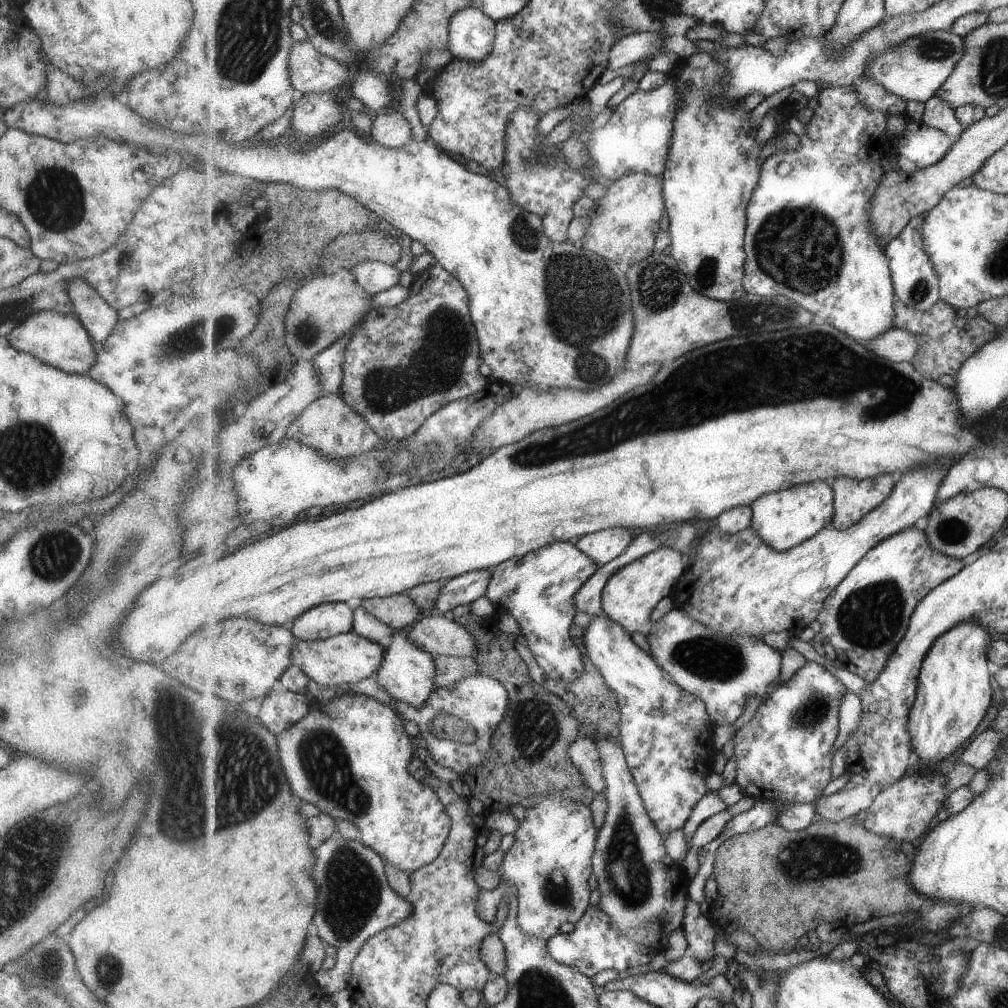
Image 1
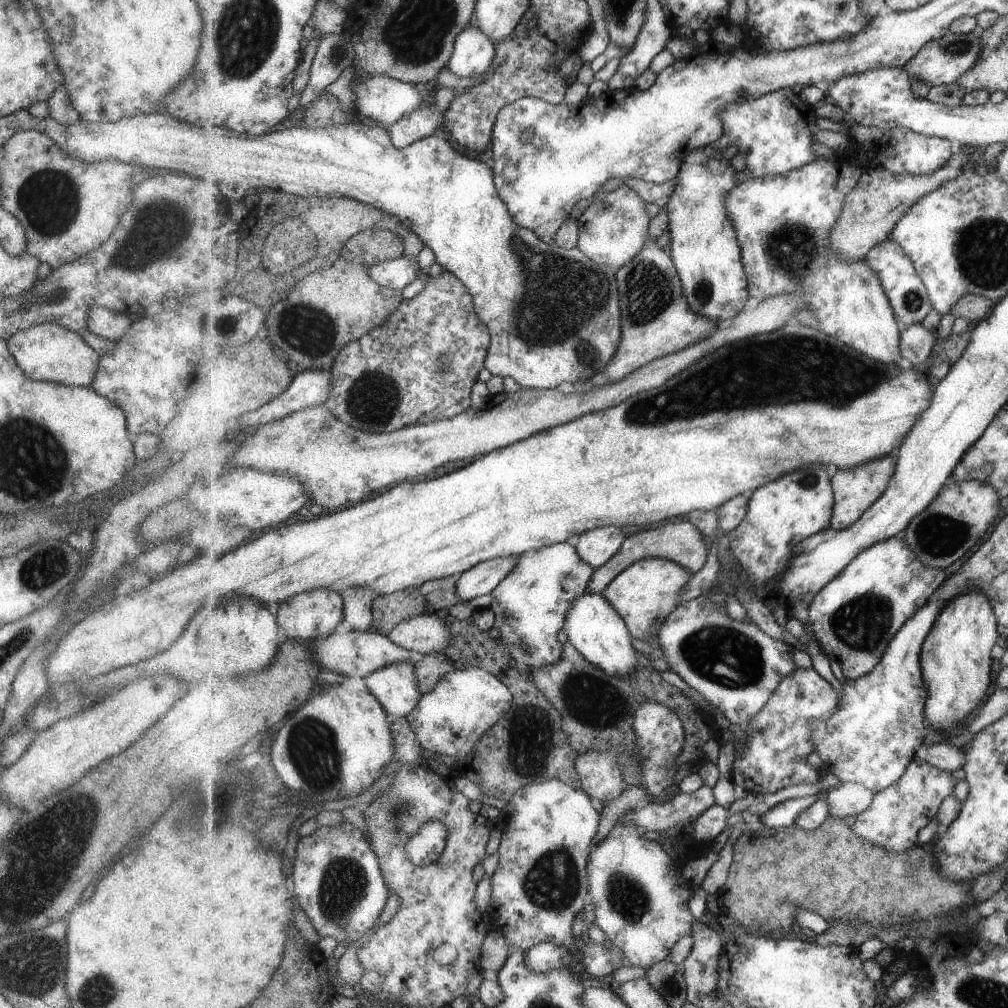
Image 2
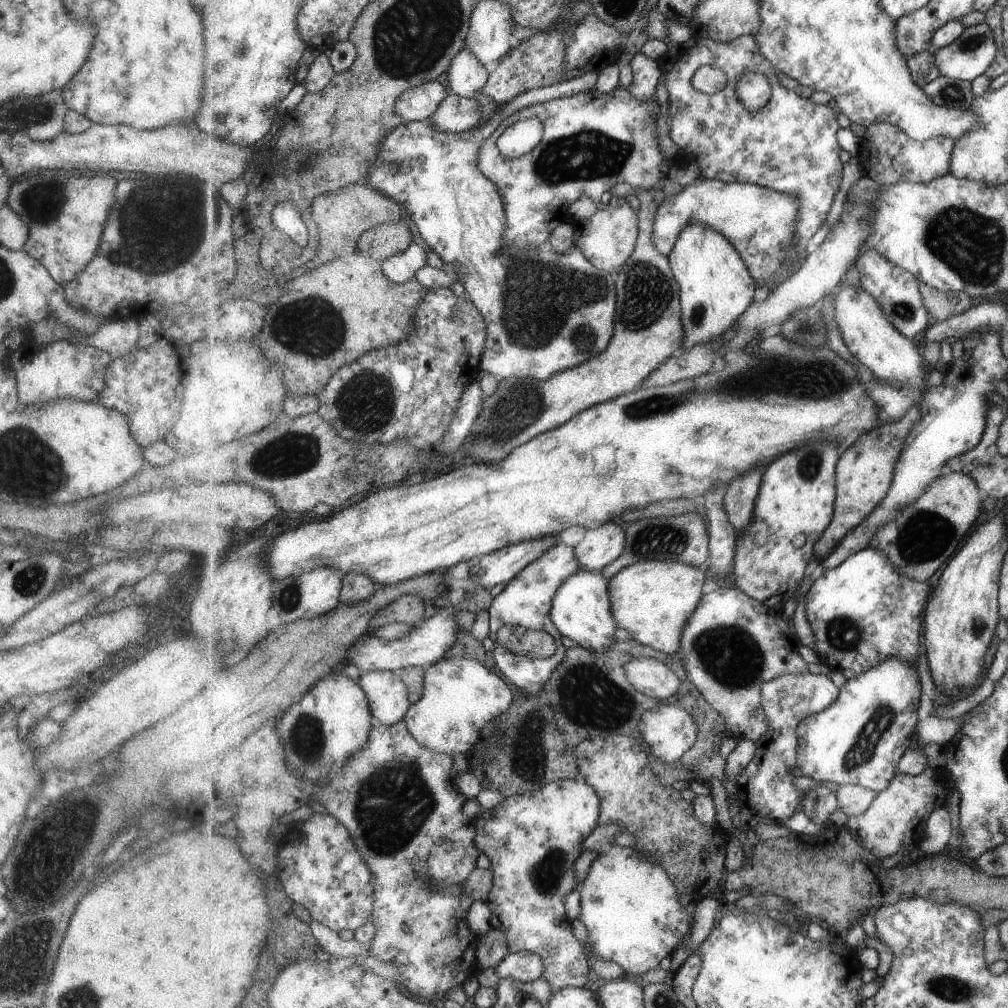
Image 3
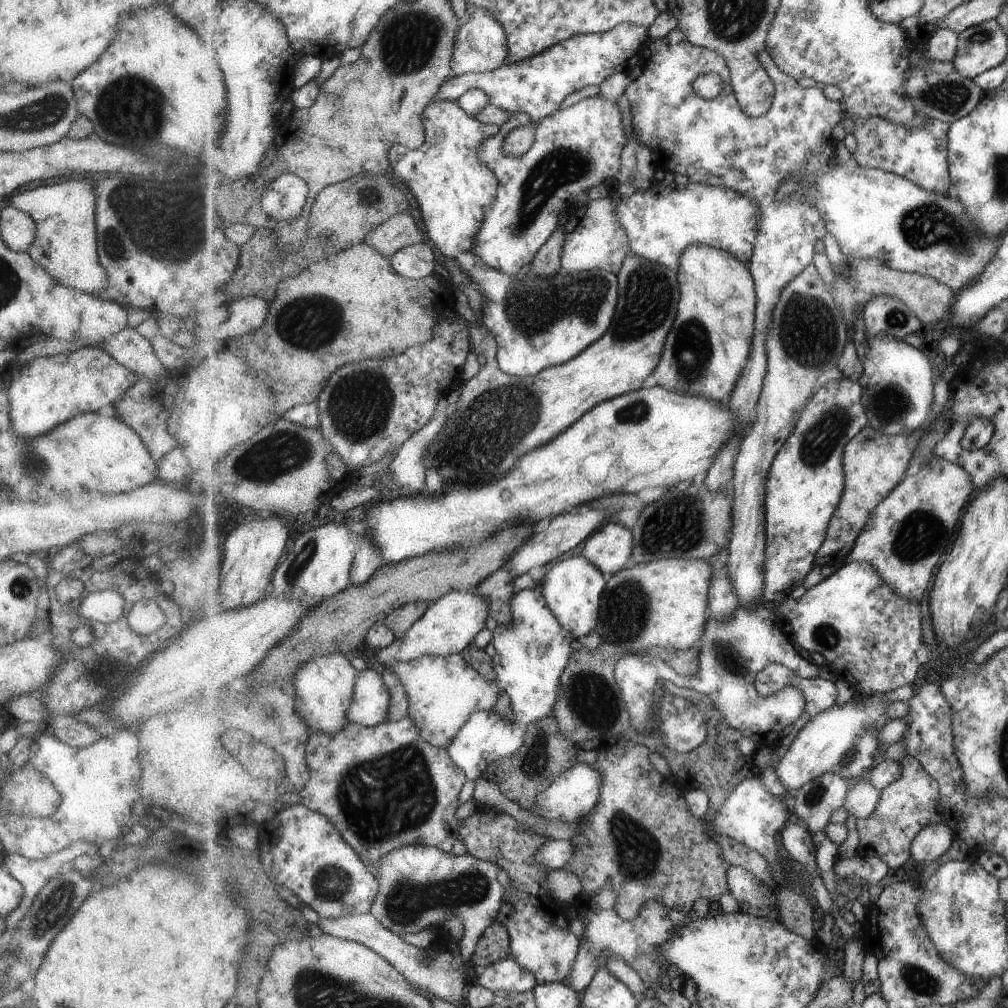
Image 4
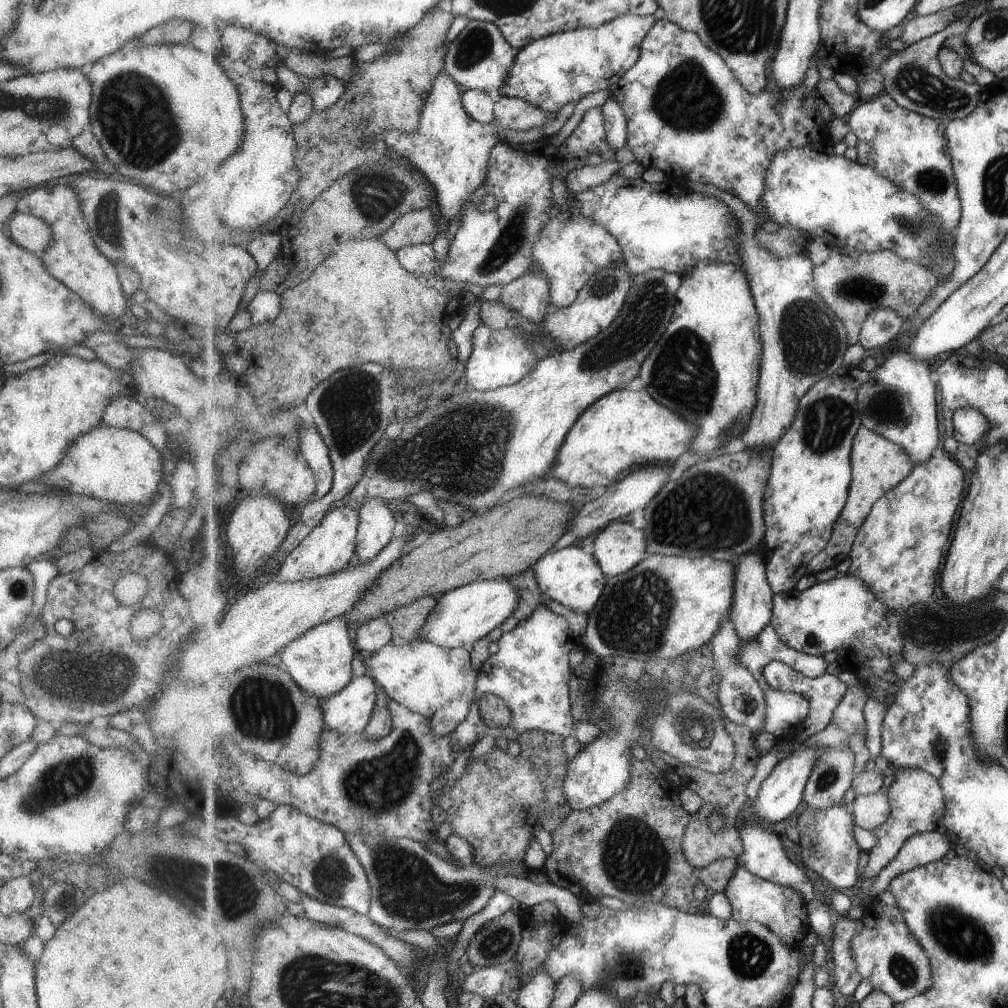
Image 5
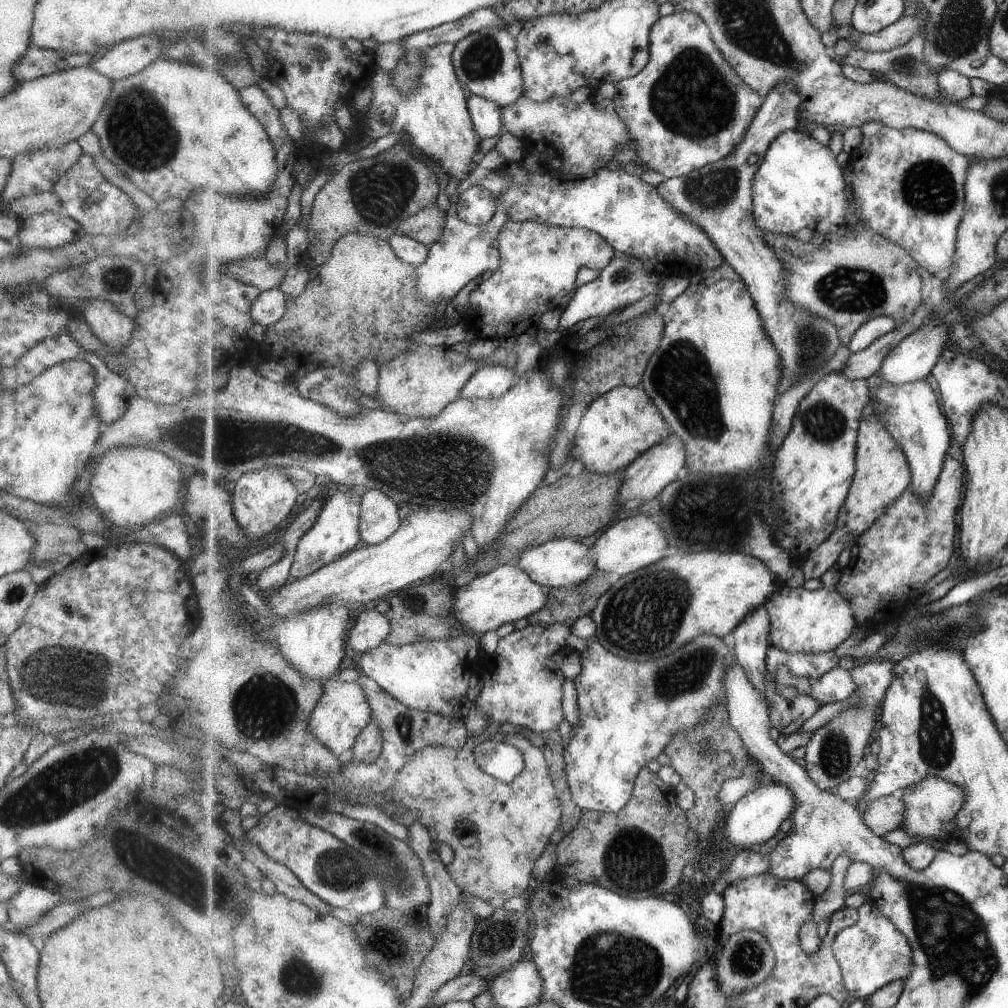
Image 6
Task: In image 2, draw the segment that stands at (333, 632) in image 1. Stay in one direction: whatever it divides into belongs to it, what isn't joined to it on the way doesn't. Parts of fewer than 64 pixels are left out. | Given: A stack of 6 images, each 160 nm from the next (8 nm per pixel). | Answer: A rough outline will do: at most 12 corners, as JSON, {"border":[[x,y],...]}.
{"border":[[314,590],[279,603],[282,636],[314,642],[345,620],[344,598]]}

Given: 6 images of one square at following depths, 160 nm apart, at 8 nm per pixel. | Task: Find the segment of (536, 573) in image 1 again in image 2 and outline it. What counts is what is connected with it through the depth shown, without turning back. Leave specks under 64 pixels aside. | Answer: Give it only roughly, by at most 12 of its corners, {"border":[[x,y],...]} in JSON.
{"border":[[565,541],[518,557],[492,592],[524,670],[561,660],[594,566]]}

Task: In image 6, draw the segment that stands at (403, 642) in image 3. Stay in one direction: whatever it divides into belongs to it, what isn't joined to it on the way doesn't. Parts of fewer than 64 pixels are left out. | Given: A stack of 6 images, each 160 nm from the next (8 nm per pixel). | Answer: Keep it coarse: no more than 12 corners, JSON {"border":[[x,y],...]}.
{"border":[[519,566],[455,588],[452,612],[480,638],[543,610],[550,597]]}

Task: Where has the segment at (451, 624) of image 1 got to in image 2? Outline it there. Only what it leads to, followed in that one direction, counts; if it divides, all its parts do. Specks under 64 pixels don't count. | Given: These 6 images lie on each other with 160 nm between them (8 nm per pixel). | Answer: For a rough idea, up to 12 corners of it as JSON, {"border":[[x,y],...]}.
{"border":[[417,615],[387,634],[416,657],[443,653],[447,620]]}

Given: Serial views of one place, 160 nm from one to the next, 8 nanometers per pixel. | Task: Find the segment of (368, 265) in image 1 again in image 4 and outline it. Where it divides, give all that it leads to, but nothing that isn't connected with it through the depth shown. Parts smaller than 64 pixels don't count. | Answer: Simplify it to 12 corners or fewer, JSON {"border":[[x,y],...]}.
{"border":[[426,243],[405,248],[390,260],[410,280],[434,275],[435,250]]}

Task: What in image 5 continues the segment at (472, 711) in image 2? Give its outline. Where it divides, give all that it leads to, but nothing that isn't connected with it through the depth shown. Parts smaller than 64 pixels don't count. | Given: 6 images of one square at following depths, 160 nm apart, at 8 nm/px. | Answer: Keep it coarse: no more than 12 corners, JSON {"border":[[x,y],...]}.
{"border":[[470,647],[365,656],[393,701],[453,733],[478,700]]}

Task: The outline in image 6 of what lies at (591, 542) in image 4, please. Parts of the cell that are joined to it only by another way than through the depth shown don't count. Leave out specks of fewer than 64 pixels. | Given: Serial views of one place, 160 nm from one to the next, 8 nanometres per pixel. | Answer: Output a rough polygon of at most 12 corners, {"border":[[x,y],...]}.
{"border":[[631,516],[595,542],[613,578],[673,555],[657,522]]}

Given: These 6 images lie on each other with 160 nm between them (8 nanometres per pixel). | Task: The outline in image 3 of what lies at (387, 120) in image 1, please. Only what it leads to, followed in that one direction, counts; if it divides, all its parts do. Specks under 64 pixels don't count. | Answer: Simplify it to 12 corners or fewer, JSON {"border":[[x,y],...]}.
{"border":[[451,91],[429,122],[466,132],[483,121],[479,98]]}

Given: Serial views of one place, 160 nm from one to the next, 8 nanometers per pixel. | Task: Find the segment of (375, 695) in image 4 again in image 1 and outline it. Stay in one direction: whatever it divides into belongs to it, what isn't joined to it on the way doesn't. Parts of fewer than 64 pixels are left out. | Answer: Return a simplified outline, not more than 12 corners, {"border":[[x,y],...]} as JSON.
{"border":[[399,634],[377,682],[394,703],[423,707],[437,689],[437,656]]}

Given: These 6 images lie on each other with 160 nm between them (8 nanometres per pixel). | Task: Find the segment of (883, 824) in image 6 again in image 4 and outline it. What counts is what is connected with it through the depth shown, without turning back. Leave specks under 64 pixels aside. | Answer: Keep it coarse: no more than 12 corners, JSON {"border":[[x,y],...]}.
{"border":[[869,781],[850,790],[844,808],[867,820],[879,808],[882,792]]}

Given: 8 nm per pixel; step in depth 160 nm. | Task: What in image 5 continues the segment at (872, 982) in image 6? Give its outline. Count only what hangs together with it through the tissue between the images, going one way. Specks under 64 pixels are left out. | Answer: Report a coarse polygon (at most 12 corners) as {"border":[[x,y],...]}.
{"border":[[890,889],[852,942],[862,980],[896,1003],[934,987]]}

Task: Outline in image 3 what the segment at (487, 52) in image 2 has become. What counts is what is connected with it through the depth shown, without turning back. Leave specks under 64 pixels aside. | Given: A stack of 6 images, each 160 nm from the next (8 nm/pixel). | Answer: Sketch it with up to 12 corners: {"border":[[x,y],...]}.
{"border":[[464,49],[444,77],[461,98],[475,99],[491,71]]}

